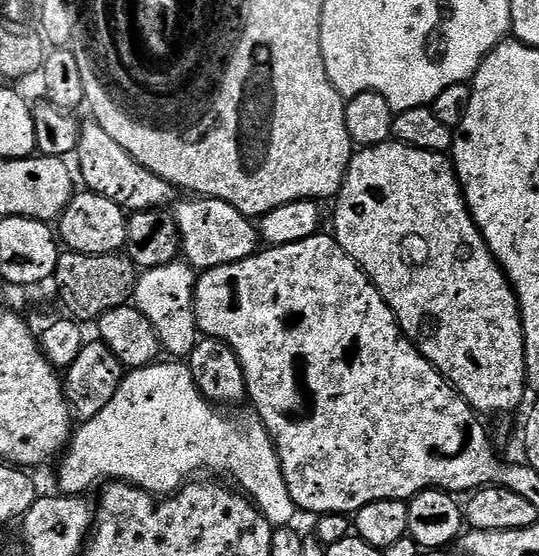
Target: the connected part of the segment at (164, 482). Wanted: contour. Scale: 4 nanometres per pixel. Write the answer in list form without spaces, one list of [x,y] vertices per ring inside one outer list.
[[[157,363],[125,372],[124,381],[118,391],[114,391],[114,399],[110,399],[110,403],[106,403],[106,407],[102,407],[102,411],[98,411],[94,419],[83,422],[82,425],[88,433],[112,433],[112,445],[104,437],[73,436],[59,462],[59,492],[66,497],[87,494],[86,491],[91,485],[99,486],[105,480],[103,477],[112,465],[112,481],[136,485],[153,495],[171,495],[193,480],[196,474],[192,473],[199,469],[213,469],[216,473],[233,477],[244,496],[260,510],[260,514],[273,527],[291,526],[295,522],[292,520],[298,516],[298,510],[294,499],[290,499],[290,491],[286,491],[286,479],[282,475],[280,460],[266,427],[259,419],[251,419],[252,421],[243,425],[238,418],[227,417],[223,408],[213,405],[198,391],[187,364],[172,364],[176,365]]]

